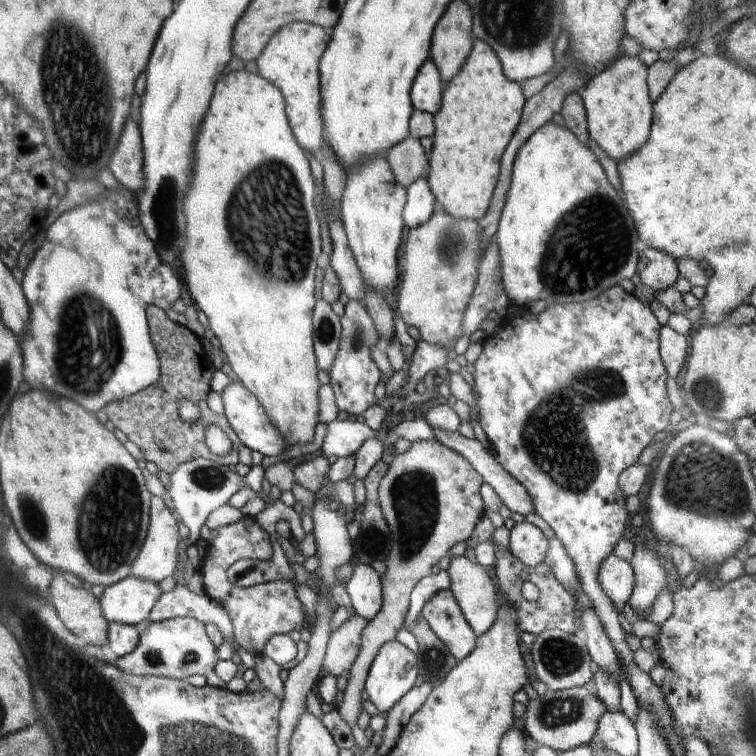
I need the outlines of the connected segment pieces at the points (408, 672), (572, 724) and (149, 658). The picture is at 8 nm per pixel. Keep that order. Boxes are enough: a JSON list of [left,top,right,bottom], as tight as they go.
[[365,639,418,714],[525,686,607,752],[107,617,227,689]]

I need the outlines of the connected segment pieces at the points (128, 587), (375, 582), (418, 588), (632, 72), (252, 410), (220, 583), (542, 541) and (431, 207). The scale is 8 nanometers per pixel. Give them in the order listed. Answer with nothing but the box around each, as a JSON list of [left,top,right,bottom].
[[99,576,162,624],[344,563,383,622],[405,570,451,629],[580,56,654,163],[221,379,287,458],[199,516,304,655],[509,521,549,566],[403,178,437,229]]

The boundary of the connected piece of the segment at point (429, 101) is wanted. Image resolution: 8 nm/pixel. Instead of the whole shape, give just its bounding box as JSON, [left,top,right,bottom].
[412,60,443,115]

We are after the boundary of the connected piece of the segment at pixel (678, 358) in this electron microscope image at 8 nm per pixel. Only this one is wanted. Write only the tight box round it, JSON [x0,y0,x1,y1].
[660,325,688,379]

